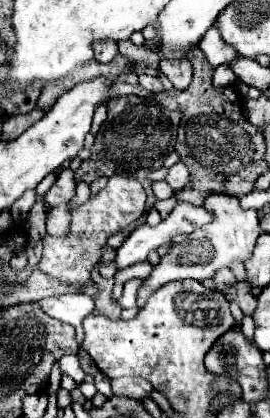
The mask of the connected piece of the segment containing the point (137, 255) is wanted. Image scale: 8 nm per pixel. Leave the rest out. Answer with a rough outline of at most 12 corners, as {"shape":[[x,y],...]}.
{"shape":[[177,202],[157,226],[141,224],[117,248],[117,272],[211,222],[213,212]]}

